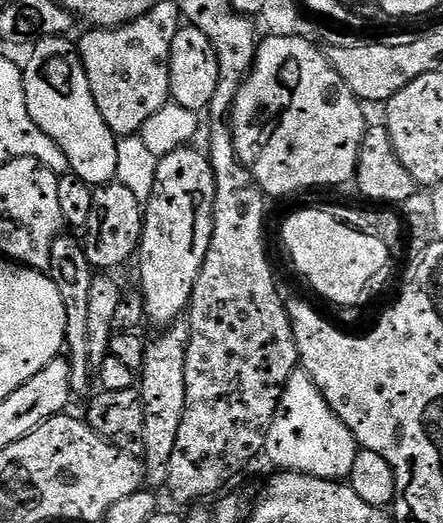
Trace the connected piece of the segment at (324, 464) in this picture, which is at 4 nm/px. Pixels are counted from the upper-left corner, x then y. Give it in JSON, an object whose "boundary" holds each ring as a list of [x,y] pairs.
{"boundary":[[[303,370],[292,372],[280,399],[280,408],[266,434],[263,455],[268,456],[270,463],[277,464],[277,469],[285,472],[301,472],[314,478],[344,482],[350,470],[354,470],[357,451],[354,434],[350,434],[346,422],[330,410],[310,374]]]}

